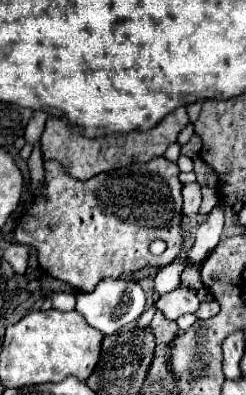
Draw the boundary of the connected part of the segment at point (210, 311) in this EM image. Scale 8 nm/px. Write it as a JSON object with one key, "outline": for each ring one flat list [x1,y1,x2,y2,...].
{"outline":[[212,300,212,302,202,302,200,308,196,310,196,318,202,318,202,320,212,318,212,316,218,314,218,310,220,310,220,306,218,306,216,300]]}

